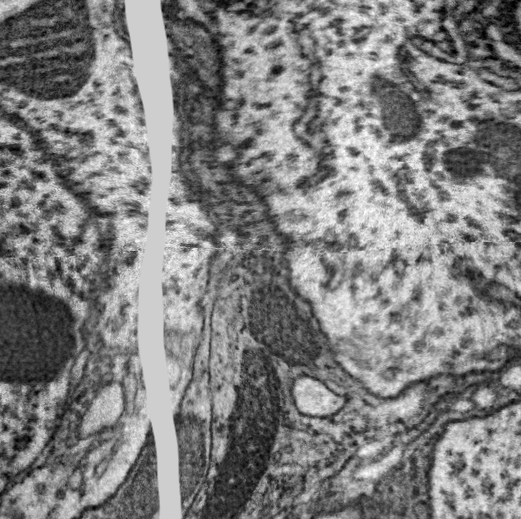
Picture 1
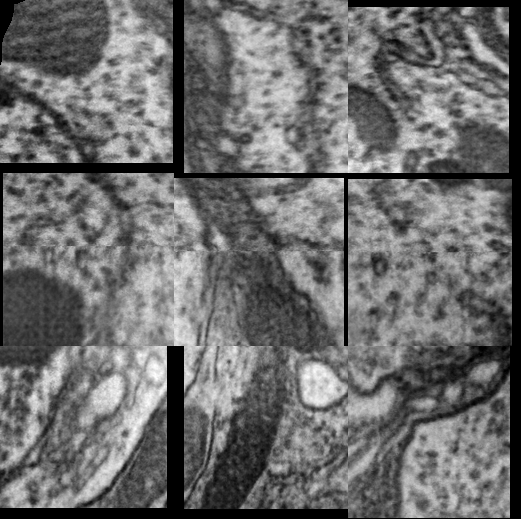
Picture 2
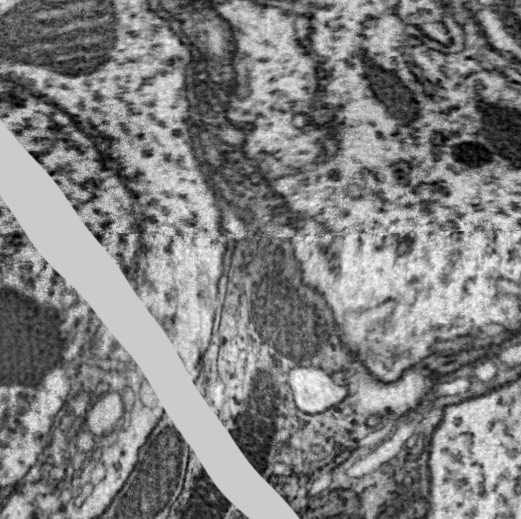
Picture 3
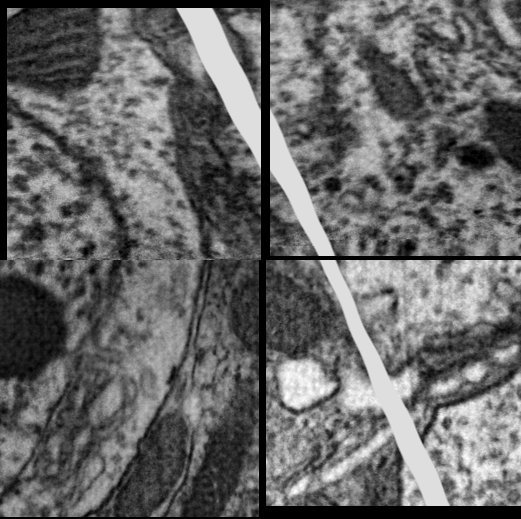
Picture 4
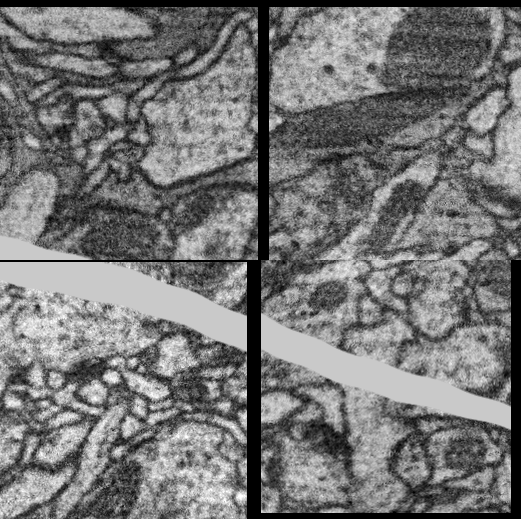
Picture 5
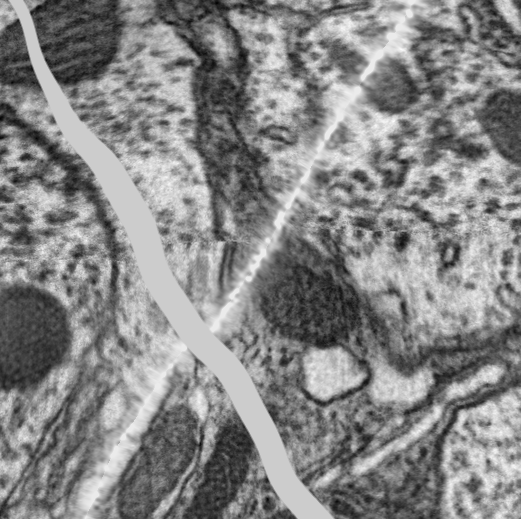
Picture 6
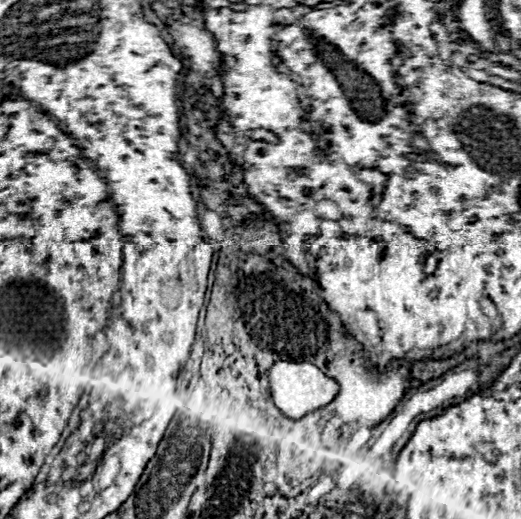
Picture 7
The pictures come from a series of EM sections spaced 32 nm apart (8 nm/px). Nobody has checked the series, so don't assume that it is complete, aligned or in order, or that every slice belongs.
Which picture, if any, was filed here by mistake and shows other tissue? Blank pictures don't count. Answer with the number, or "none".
5

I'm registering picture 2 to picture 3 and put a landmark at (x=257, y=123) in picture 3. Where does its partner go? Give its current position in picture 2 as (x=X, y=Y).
(x=252, y=136)

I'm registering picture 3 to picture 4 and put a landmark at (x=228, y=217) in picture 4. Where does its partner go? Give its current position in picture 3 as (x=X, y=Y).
(x=244, y=193)

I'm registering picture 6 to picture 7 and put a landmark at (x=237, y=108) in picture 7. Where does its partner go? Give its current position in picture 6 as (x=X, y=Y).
(x=255, y=104)

